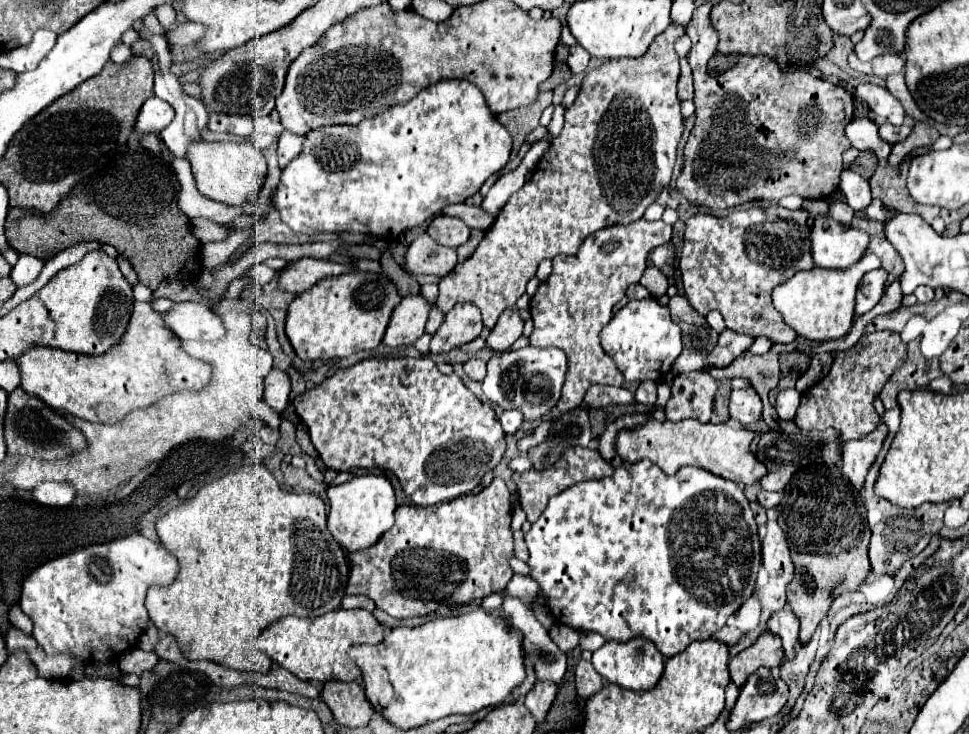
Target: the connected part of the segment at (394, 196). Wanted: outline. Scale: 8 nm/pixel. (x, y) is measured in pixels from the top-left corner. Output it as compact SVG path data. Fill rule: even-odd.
M439 80L409 102L397 104L357 126L325 126L309 132L299 156L281 172L281 182L273 192L273 208L279 210L281 220L293 232L359 232L393 240L395 232L399 236L403 230L433 218L447 204L465 202L465 198L477 194L481 184L507 164L511 144L509 130L491 112L475 84Z

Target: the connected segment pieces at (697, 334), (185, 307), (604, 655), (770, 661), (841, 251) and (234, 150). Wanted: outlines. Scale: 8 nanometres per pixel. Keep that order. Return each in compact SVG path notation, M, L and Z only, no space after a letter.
M673 296L667 306L671 308L673 320L683 330L683 352L675 362L675 370L699 370L705 362L705 356L715 348L719 334L707 324L707 320L701 314L695 312L687 296Z
M173 302L163 320L179 340L217 340L225 334L221 318L199 302Z
M629 640L629 642L605 642L599 650L593 652L593 666L603 676L603 680L619 684L627 690L651 690L661 674L663 674L663 662L665 658L661 652L657 652L655 644L651 640Z
M769 630L761 632L757 642L745 650L741 650L735 658L729 662L729 674L731 680L741 688L749 674L753 674L759 666L775 668L781 664L785 652L781 652L781 640L777 636L769 636Z
M817 216L811 226L811 254L813 254L815 266L819 268L849 268L863 256L863 252L867 250L867 244L869 244L867 232L835 222L829 216Z
M191 142L187 148L187 160L191 162L199 192L207 198L233 206L241 206L251 200L263 186L267 174L265 156L249 142Z

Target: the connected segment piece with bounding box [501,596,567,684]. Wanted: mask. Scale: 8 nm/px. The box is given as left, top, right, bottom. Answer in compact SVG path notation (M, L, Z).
M505 596L501 610L507 616L507 622L523 634L523 652L533 662L537 678L559 684L567 670L565 652L557 648L545 626L535 618L531 604L521 598Z

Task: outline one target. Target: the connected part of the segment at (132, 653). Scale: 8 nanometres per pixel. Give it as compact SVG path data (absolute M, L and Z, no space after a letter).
M133 648L129 652L125 652L121 658L119 658L119 668L121 672L125 674L143 674L147 670L151 670L155 664L159 662L159 656L155 652L145 652L141 648Z

